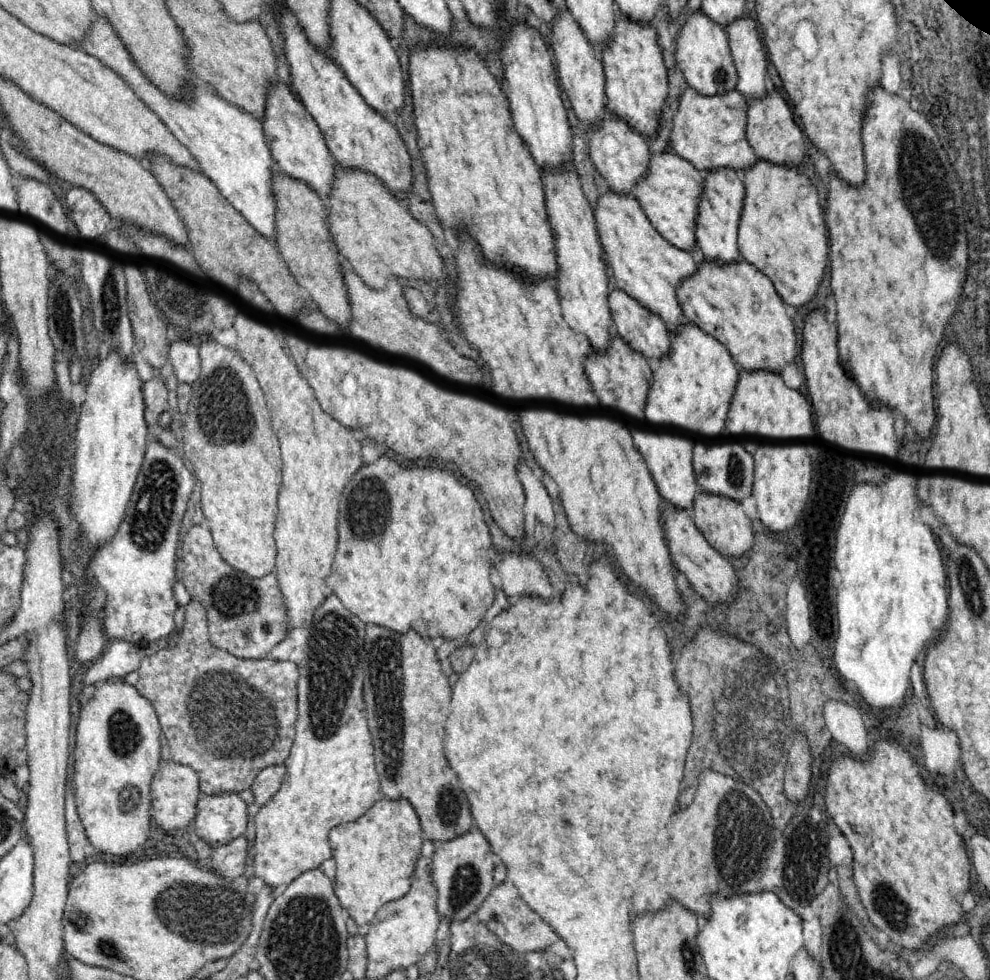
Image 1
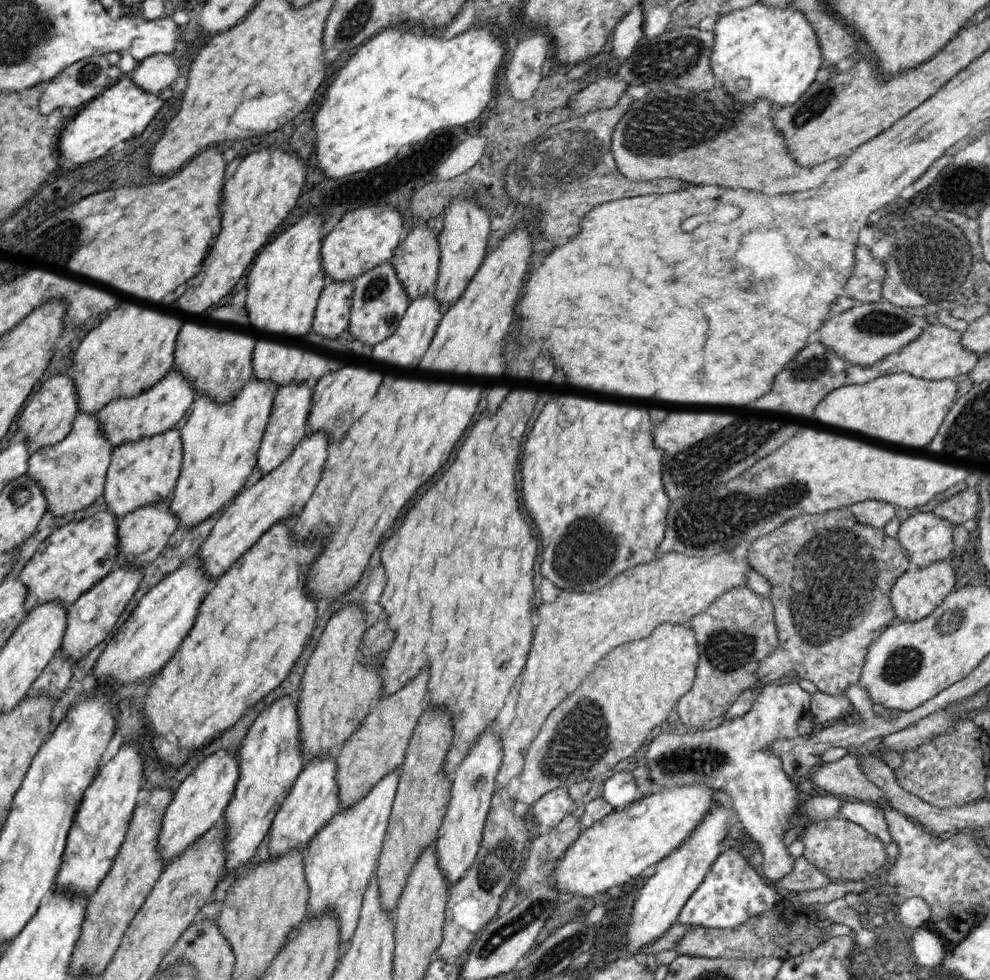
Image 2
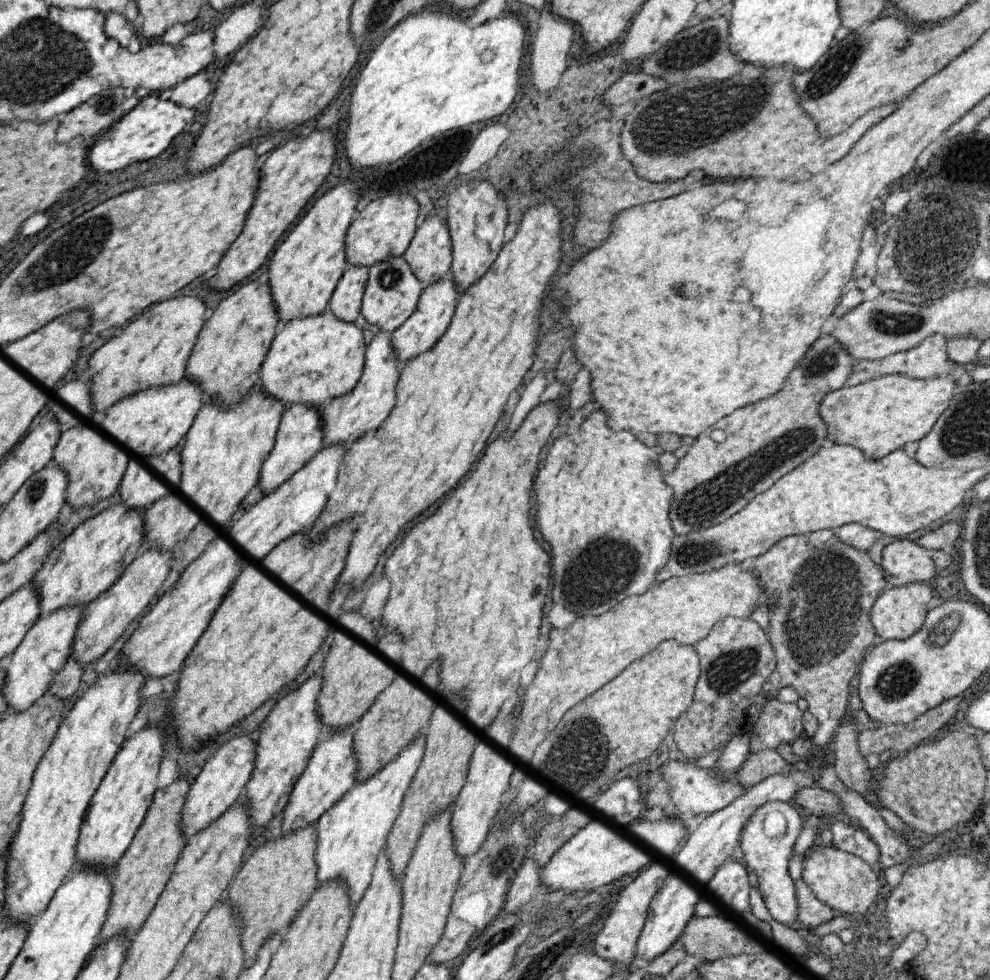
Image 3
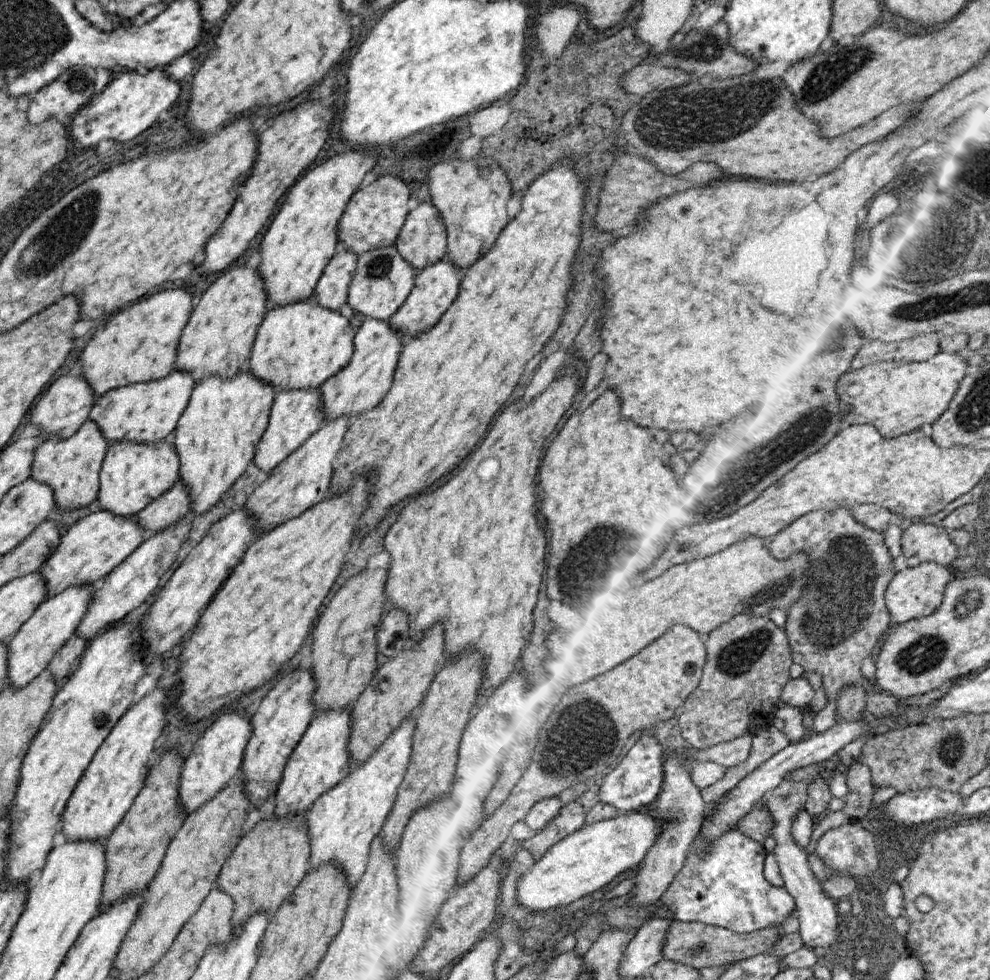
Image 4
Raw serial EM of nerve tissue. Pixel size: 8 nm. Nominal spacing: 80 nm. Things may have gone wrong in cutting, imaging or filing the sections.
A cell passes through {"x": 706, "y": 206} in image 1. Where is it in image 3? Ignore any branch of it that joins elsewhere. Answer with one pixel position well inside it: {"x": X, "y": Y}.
{"x": 155, "y": 421}

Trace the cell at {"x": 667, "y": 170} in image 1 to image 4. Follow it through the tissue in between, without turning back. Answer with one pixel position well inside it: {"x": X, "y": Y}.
{"x": 133, "y": 475}

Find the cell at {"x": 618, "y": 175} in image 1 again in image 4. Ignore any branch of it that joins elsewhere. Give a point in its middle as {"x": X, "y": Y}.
{"x": 165, "y": 513}

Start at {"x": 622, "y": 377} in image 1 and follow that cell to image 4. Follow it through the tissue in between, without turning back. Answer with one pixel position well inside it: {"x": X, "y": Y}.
{"x": 365, "y": 381}

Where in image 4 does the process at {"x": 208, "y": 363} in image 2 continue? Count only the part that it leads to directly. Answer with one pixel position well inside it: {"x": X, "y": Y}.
{"x": 220, "y": 330}

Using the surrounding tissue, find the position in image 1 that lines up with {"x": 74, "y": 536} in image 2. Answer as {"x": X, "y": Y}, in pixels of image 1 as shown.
{"x": 663, "y": 111}

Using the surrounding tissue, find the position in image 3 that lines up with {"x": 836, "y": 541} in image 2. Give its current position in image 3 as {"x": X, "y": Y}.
{"x": 823, "y": 565}

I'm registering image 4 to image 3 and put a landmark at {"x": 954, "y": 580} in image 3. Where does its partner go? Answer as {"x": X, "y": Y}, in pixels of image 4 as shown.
{"x": 971, "y": 562}

